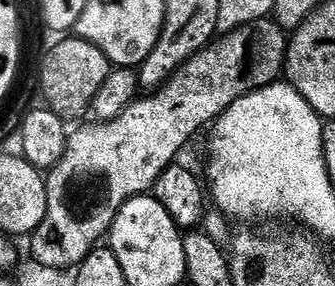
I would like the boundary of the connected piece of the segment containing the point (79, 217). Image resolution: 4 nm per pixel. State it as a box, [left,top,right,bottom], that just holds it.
[28,17,289,269]

